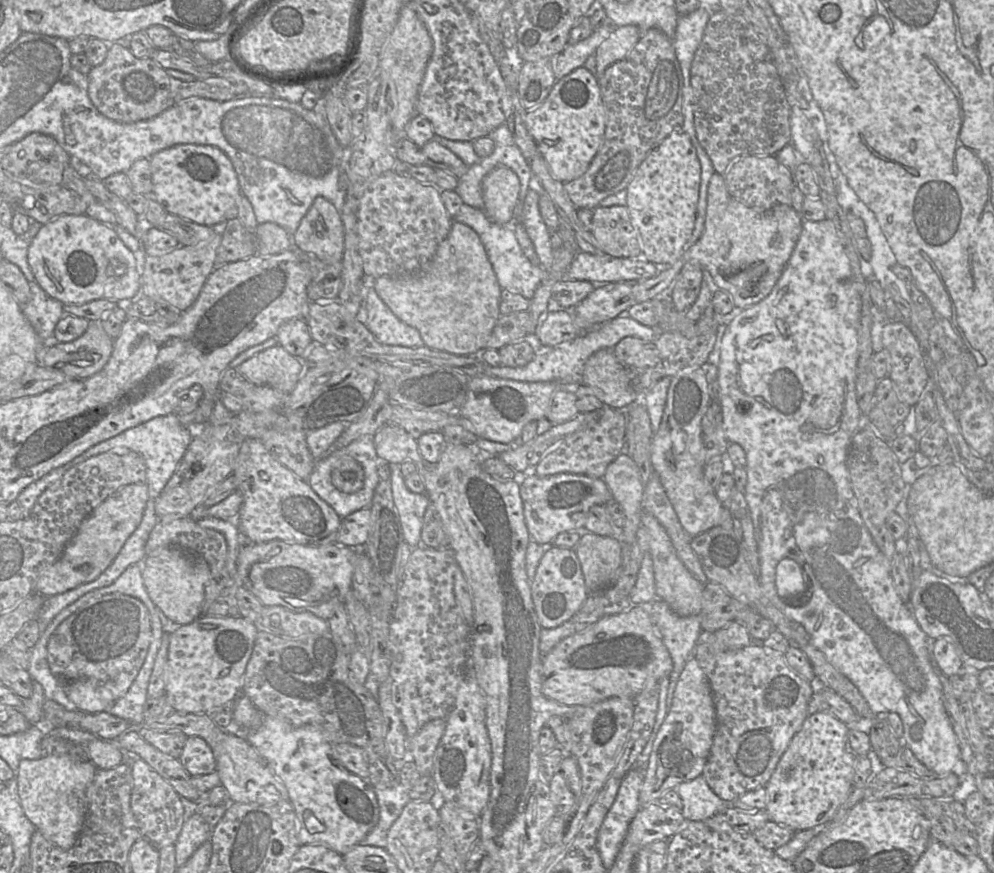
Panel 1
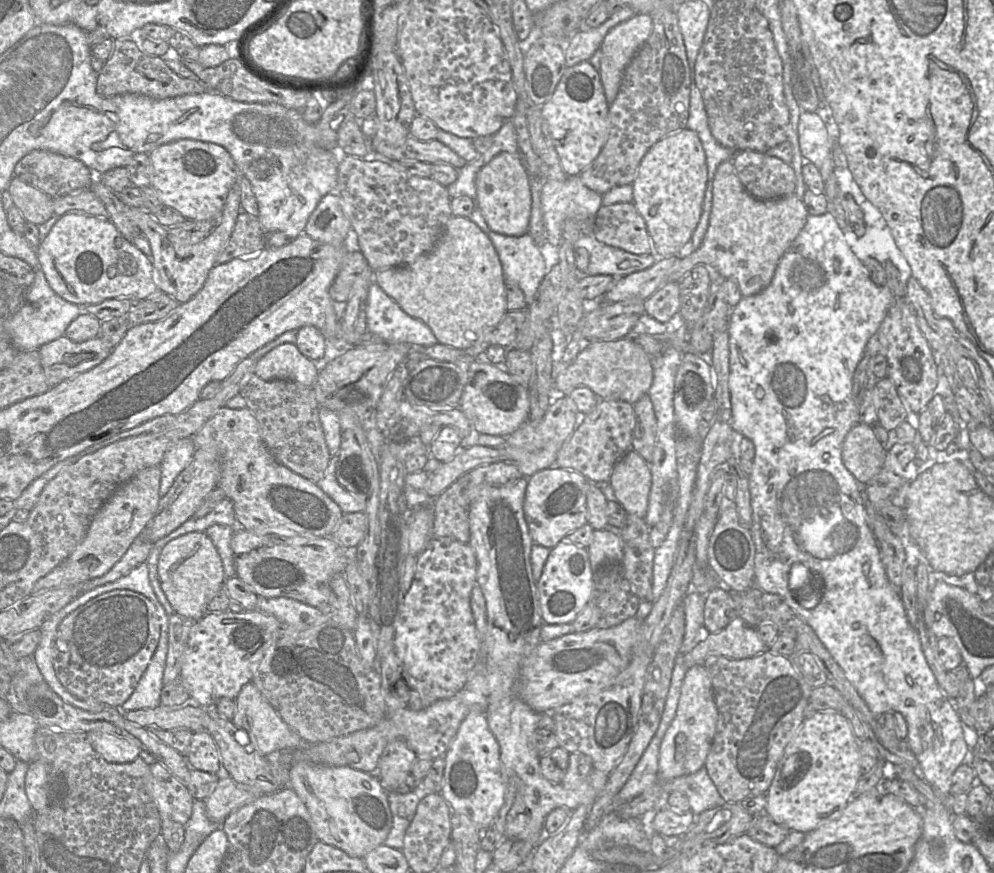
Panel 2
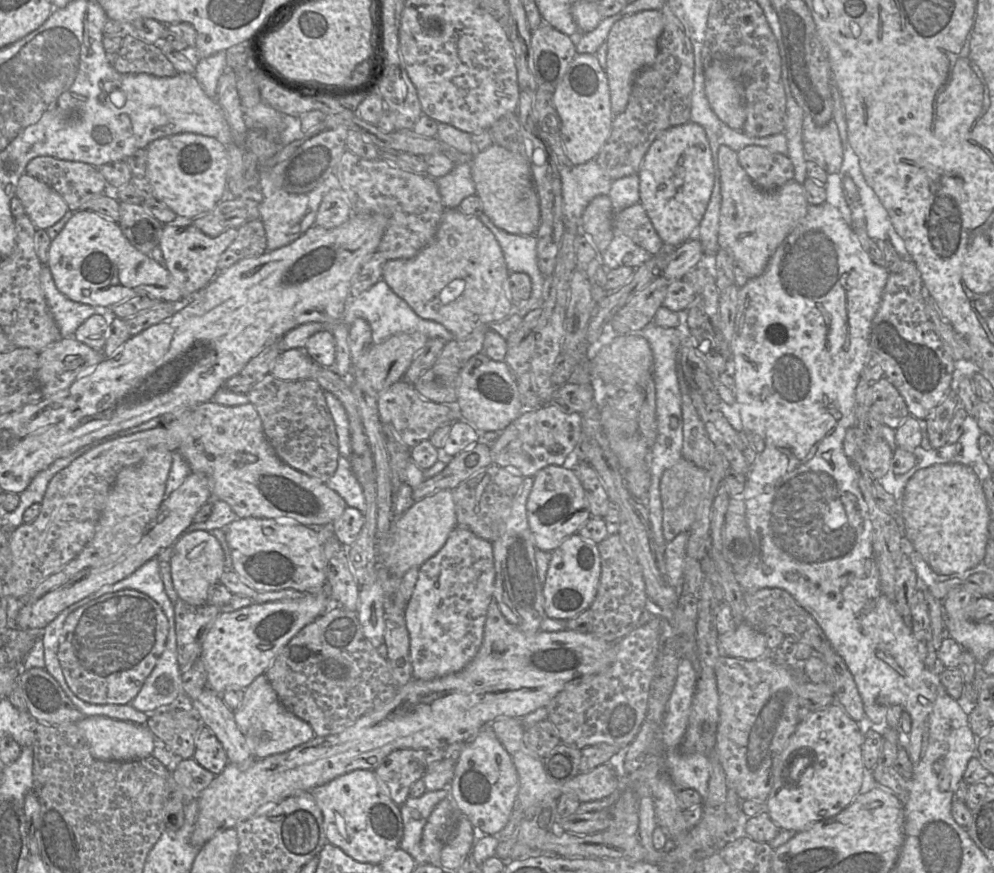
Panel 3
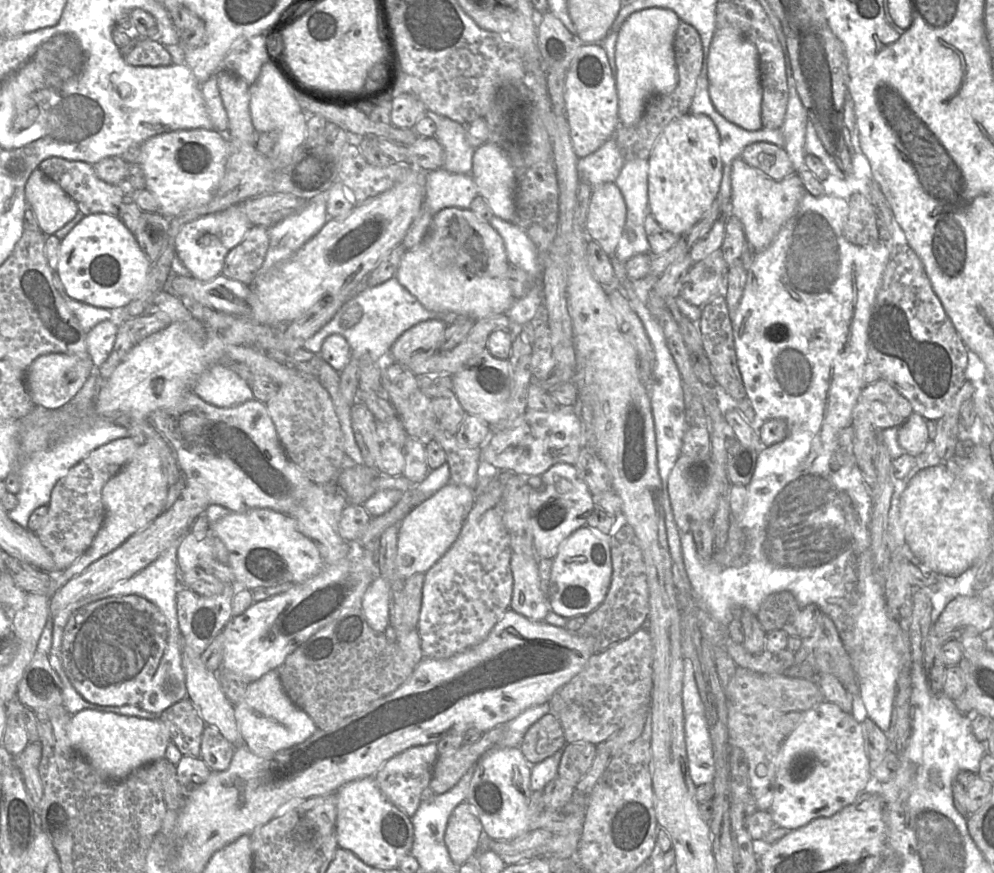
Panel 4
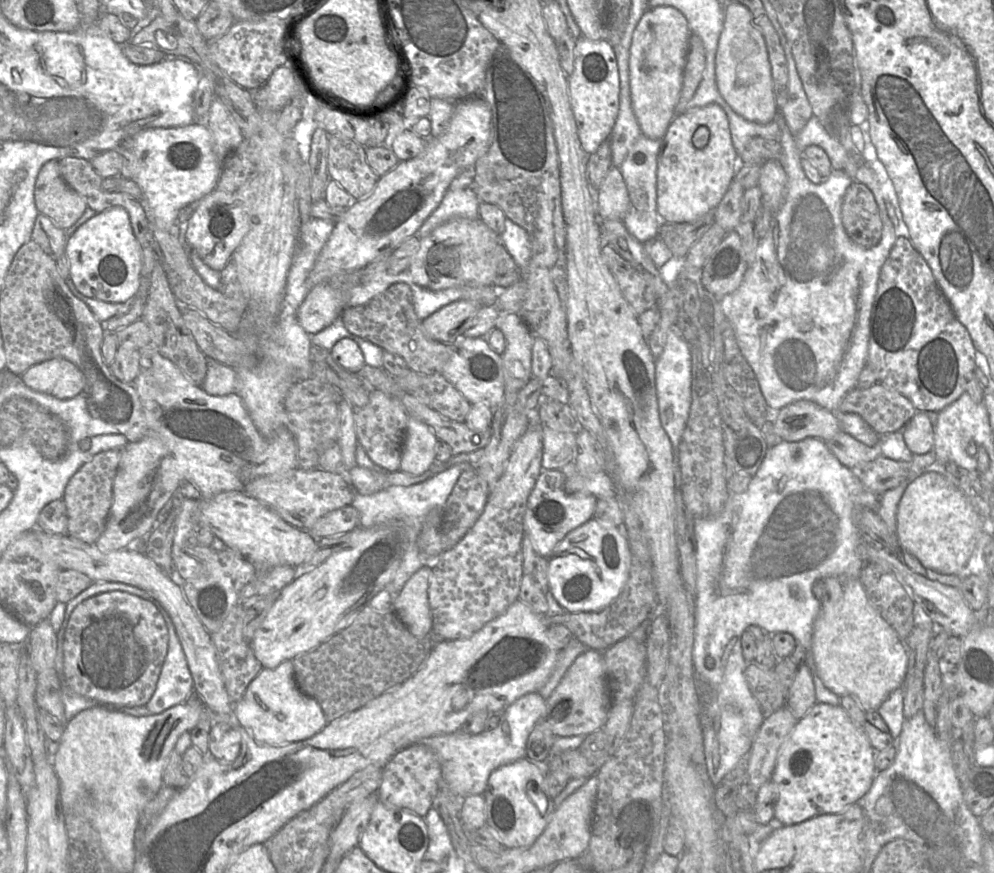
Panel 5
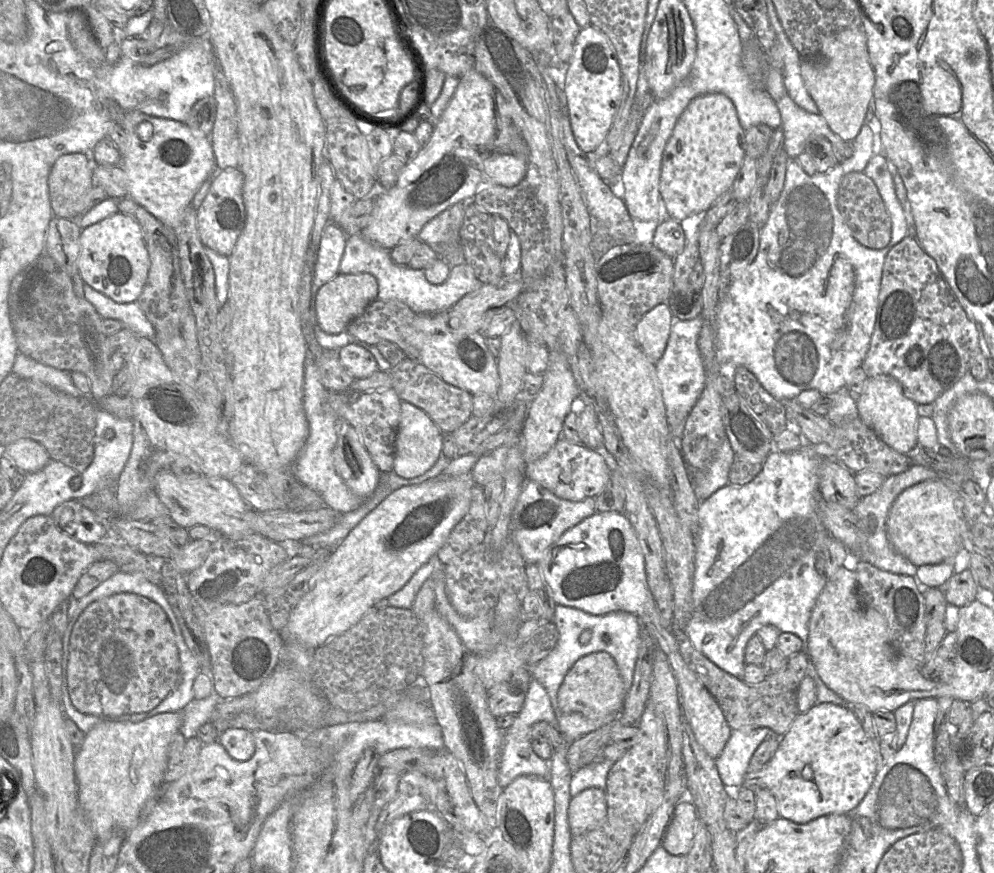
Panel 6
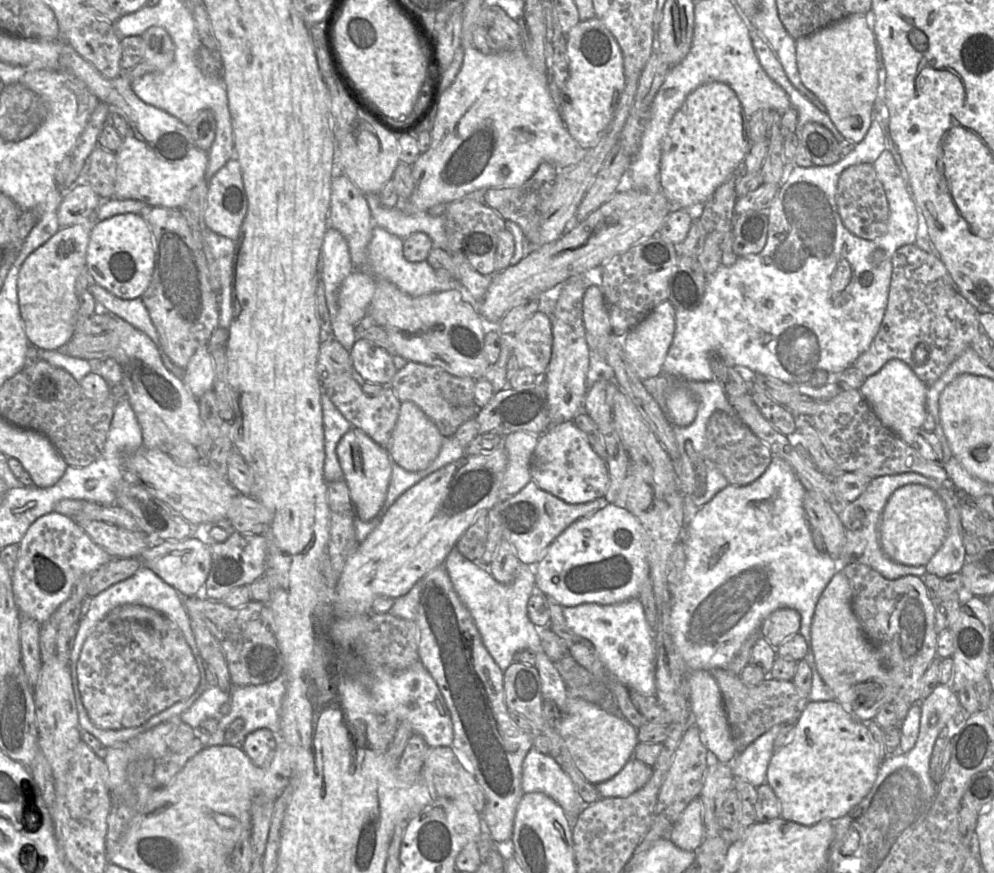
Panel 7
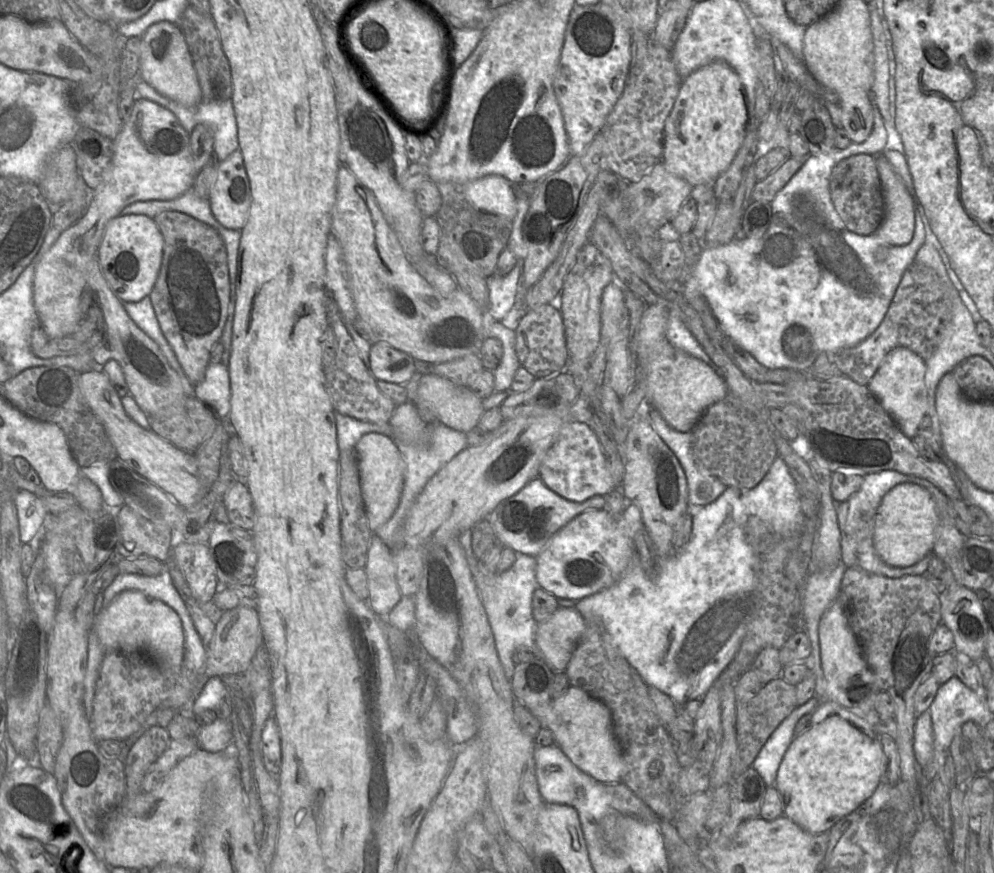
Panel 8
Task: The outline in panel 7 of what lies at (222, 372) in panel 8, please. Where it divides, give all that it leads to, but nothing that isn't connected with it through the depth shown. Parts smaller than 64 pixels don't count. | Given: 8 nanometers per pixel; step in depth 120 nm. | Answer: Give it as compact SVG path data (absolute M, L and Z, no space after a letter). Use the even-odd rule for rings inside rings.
M202 345L195 351L183 371L183 381L197 399L213 390L215 369L208 345Z

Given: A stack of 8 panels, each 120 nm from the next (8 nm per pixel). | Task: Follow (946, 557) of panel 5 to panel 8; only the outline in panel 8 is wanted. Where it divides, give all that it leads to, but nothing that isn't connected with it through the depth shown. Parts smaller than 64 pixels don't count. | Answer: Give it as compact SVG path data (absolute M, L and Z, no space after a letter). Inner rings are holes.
M902 483L892 488L882 499L876 514L873 542L883 561L893 567L915 565L932 552L936 538L938 513L930 493L914 483Z

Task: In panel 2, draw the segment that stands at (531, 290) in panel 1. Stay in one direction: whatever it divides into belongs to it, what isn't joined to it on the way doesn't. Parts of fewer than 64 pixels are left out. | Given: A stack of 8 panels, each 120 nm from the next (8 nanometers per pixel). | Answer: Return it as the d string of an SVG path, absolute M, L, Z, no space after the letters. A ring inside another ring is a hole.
M478 207L473 210L468 218L489 237L499 256L505 282L515 282L523 291L525 295L525 301L529 306L532 303L544 276L546 275L546 266L540 253L540 247L535 244L533 238L527 233L521 236L507 236L494 232L490 229Z

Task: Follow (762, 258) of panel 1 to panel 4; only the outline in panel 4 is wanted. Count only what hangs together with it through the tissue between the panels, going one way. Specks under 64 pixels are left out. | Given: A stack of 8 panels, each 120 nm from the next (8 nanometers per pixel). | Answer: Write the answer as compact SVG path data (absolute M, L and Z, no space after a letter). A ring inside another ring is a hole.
M742 158L733 160L731 169L731 215L738 218L748 245L756 252L765 250L796 211L806 192L799 174L776 181L763 171L748 165Z

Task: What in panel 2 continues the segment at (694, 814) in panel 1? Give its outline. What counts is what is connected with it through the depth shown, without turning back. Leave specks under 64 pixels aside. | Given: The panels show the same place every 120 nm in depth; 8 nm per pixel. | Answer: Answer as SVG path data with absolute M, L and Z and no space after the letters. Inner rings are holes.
M704 766L694 773L662 782L661 791L665 795L674 791L685 794L690 811L696 816L725 803Z

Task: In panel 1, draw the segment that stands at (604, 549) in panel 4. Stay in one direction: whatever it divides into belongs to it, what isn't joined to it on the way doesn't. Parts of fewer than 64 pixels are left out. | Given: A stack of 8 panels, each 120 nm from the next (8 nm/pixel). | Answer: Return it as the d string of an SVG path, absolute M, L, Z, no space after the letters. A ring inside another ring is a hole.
M547 546L531 582L531 596L542 628L555 628L570 620L581 608L589 591L578 556L573 548Z

